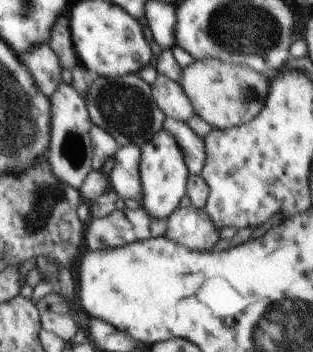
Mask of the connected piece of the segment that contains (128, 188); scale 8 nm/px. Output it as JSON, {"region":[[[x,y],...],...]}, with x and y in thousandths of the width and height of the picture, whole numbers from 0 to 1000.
{"region":[[[412,406],[383,418],[364,438],[361,455],[342,469],[351,486],[355,531],[374,551],[374,565],[422,563],[438,574],[457,574],[447,455],[447,418]]]}

